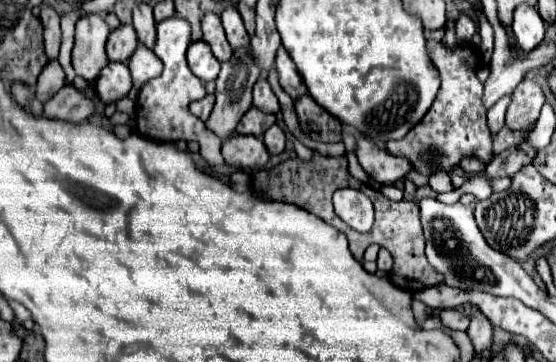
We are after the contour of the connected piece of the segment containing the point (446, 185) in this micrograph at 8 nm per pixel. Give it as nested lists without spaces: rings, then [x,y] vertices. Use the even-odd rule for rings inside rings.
[[[432,175],[430,177],[430,187],[436,193],[446,193],[446,191],[454,191],[454,185],[450,183],[448,175]]]

